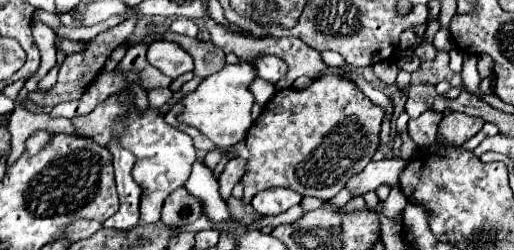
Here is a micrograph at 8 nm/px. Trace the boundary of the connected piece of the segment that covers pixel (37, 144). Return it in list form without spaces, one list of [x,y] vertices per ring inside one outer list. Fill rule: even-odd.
[[[44,129],[34,131],[34,133],[26,139],[26,153],[28,153],[28,155],[40,153],[40,151],[48,145],[48,141],[50,141],[52,137],[54,137],[54,133],[50,133],[50,131],[44,131]]]

